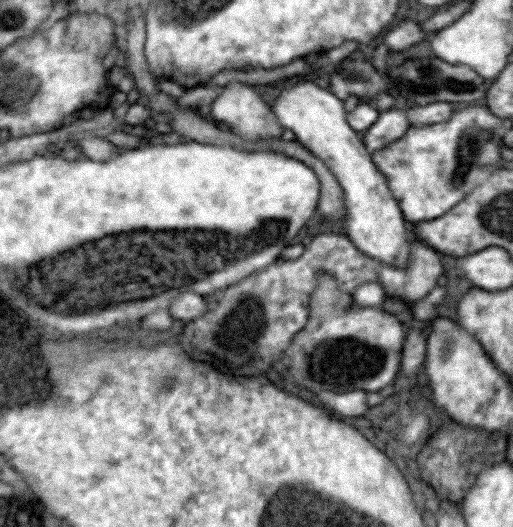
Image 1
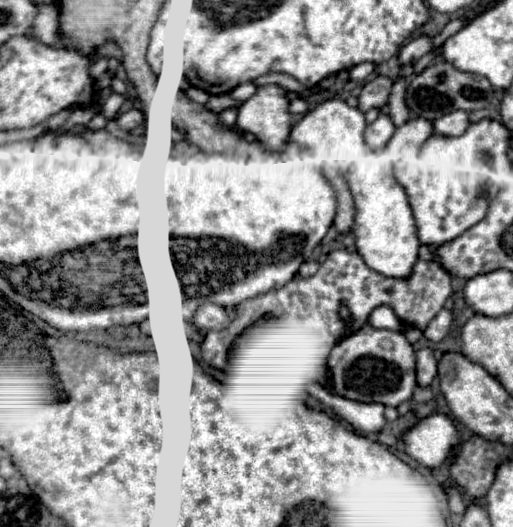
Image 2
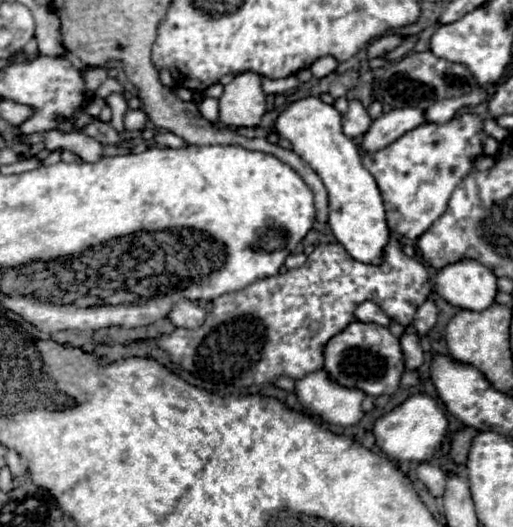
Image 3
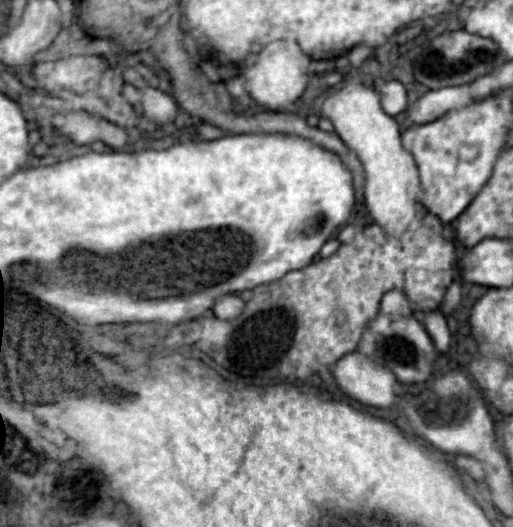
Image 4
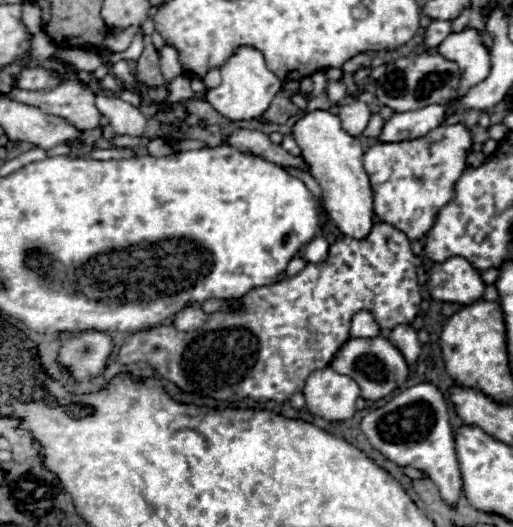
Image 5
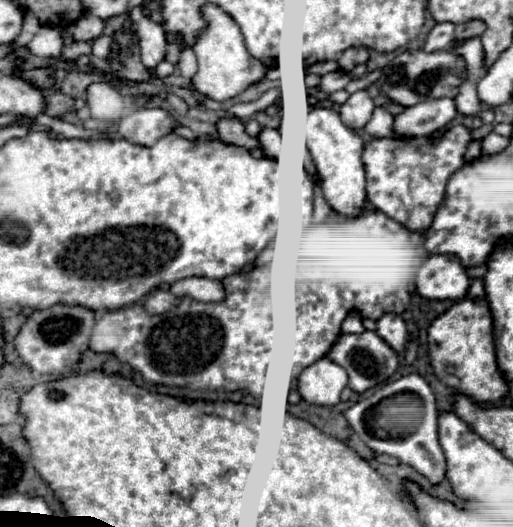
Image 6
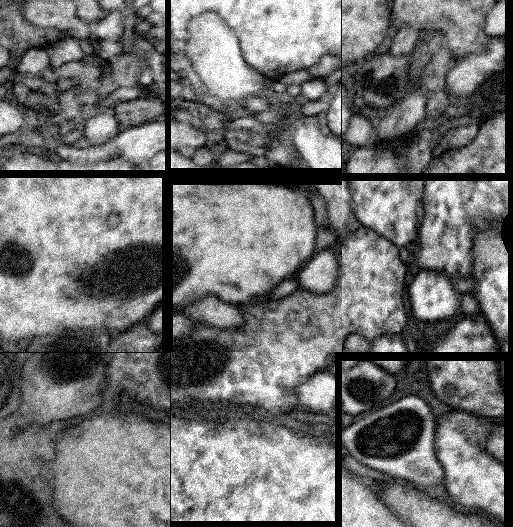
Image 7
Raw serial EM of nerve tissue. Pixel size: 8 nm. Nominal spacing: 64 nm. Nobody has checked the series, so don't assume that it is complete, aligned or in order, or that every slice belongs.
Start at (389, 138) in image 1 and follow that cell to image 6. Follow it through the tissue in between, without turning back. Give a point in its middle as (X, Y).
(424, 120)

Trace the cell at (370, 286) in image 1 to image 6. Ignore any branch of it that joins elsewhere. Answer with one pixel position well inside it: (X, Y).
(353, 325)

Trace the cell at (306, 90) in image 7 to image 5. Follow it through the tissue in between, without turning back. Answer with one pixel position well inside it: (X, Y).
(337, 91)

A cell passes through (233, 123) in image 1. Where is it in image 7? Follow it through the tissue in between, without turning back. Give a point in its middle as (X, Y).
(213, 47)

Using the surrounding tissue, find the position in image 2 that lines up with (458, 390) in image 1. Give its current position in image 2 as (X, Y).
(470, 405)

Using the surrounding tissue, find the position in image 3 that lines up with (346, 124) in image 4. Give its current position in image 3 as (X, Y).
(306, 143)

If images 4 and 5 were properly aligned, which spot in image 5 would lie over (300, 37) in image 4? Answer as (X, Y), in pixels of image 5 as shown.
(266, 56)

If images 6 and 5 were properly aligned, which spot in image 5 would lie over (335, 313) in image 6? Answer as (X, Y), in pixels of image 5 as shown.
(344, 322)

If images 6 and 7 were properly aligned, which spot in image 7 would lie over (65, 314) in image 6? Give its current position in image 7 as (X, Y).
(71, 345)

